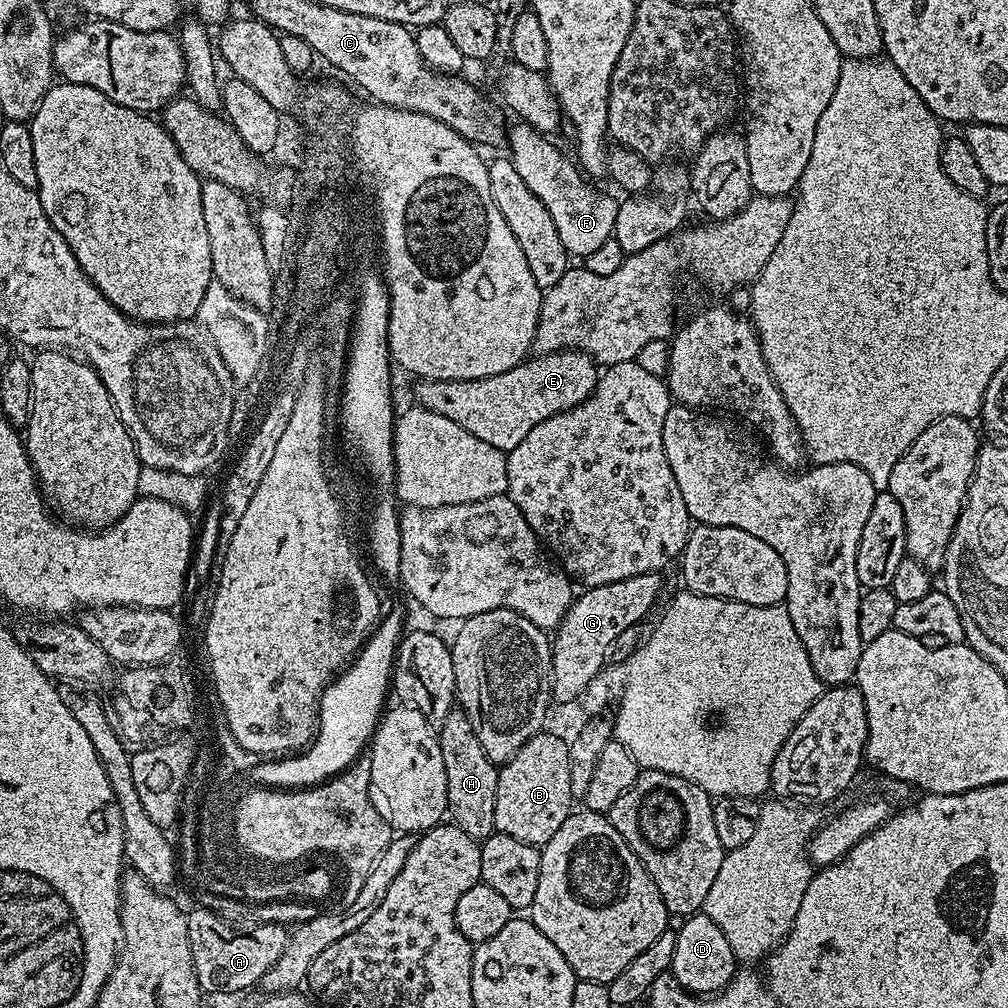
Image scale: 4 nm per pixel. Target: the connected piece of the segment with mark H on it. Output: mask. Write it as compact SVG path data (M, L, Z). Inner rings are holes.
M454 708L440 722L439 748L446 771L448 816L451 823L476 841L482 842L493 834L494 798L497 796L499 767L488 759L478 736L463 709Z

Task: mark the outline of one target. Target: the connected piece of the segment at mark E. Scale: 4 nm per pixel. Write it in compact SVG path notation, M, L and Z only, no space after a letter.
M569 350L566 352L545 352L533 355L523 364L506 370L506 374L494 374L490 378L474 378L473 380L420 380L416 388L415 403L434 414L442 414L442 418L450 418L450 422L458 422L466 434L474 434L474 438L482 438L490 446L502 453L510 453L538 422L546 422L546 418L554 418L554 414L562 414L574 406L578 406L596 389L598 365L591 356L584 352Z

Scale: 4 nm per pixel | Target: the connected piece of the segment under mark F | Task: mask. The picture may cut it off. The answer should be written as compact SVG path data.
M516 122L506 134L506 145L508 144L507 155L512 161L514 170L522 177L522 182L534 190L534 194L550 210L550 218L554 218L554 227L558 229L558 238L562 238L562 246L566 246L569 257L583 258L594 254L602 242L613 239L616 231L616 219L620 205L617 197L612 197L610 193L603 192L600 188L595 188L593 181L585 176L583 171L574 163L571 155L563 156L554 145L551 144L549 137L543 132L539 132L534 126L523 122Z

